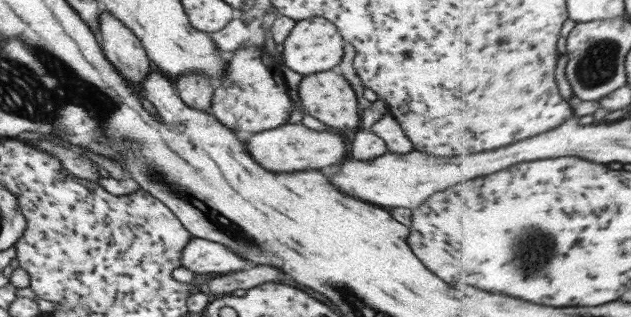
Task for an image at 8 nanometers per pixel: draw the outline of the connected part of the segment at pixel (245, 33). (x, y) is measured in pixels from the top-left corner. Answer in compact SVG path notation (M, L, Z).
M240 18L232 19L216 32L209 33L215 47L222 52L233 52L244 43L249 45L263 45L265 29L262 21L253 18L249 23L243 24Z

